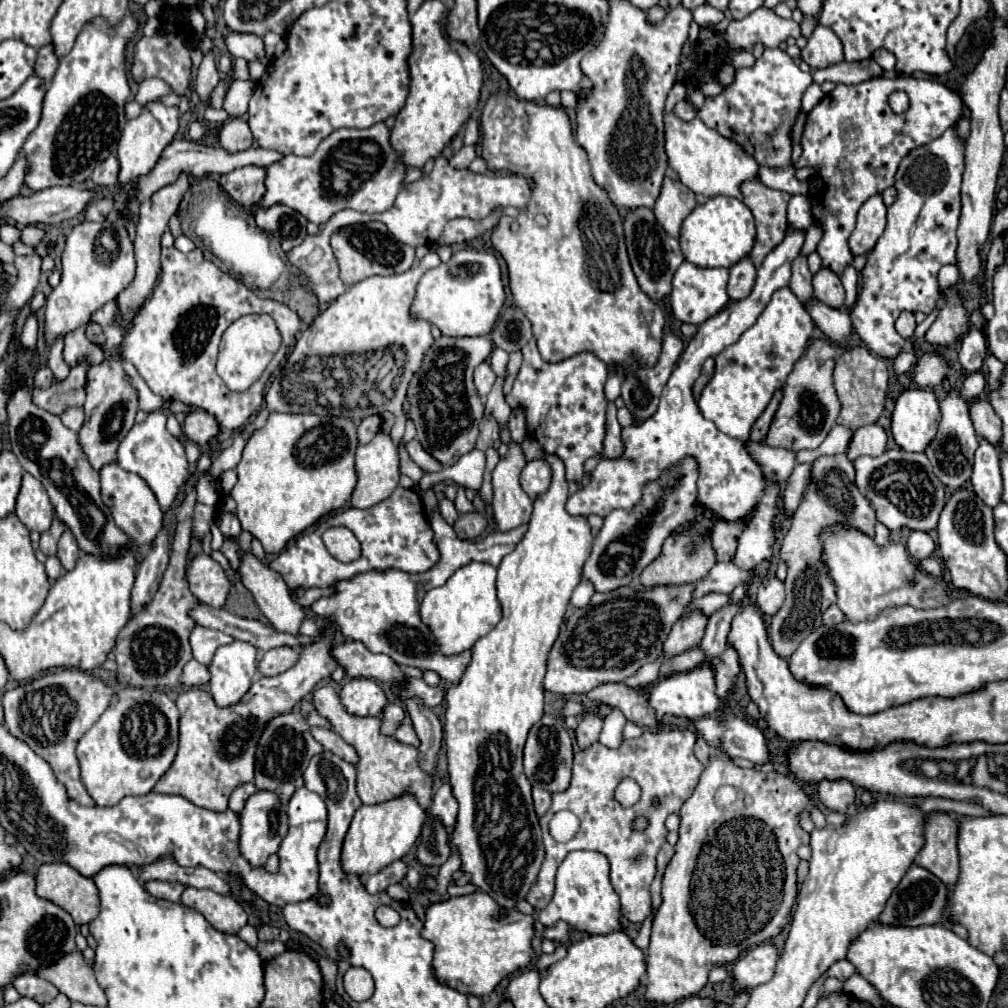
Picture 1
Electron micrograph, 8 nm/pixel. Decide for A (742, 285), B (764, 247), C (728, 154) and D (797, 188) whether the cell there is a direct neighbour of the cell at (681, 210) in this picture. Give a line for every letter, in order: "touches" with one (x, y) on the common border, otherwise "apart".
A: apart
B: apart
C: touches (686, 186)
D: apart

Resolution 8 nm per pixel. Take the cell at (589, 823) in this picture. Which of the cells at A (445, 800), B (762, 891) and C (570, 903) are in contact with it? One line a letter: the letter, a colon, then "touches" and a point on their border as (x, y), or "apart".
A: apart
B: touches (693, 790)
C: touches (609, 872)

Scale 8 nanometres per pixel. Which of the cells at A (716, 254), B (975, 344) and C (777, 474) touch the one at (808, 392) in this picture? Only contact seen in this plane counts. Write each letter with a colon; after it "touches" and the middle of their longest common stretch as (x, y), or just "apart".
A: apart
B: apart
C: touches (778, 447)

